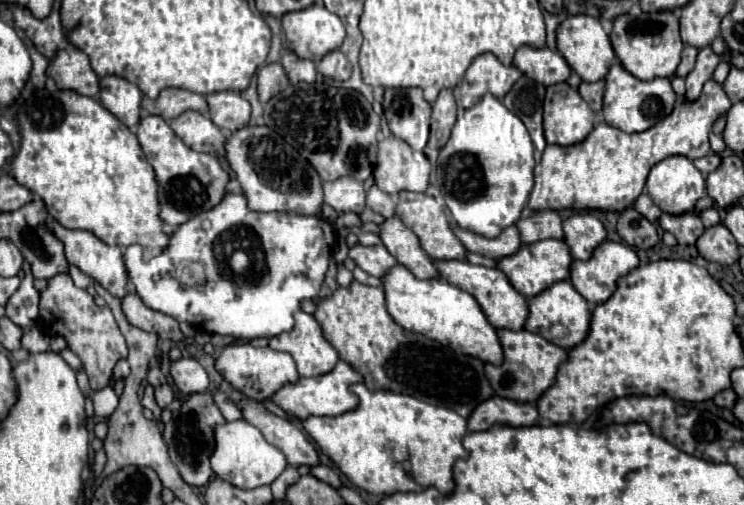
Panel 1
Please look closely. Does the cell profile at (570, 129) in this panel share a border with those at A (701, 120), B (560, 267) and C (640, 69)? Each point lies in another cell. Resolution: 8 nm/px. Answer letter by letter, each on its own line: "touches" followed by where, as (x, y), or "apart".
A: touches (575, 143)
B: apart
C: apart

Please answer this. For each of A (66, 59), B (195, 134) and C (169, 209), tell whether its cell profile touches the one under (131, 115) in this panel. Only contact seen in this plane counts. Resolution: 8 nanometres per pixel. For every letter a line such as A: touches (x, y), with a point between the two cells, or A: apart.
A: touches (99, 87)
B: apart
C: touches (139, 121)

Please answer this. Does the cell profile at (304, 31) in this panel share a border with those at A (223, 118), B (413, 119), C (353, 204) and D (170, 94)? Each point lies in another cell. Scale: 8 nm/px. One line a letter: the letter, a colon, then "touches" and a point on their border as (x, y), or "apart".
A: apart
B: apart
C: apart
D: apart

